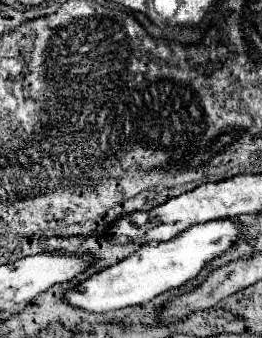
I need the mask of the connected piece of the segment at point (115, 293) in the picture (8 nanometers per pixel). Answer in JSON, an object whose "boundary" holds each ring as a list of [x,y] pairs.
{"boundary":[[[230,219],[192,225],[170,241],[138,247],[126,259],[122,259],[116,265],[106,267],[106,269],[94,273],[92,277],[88,277],[86,281],[78,283],[74,289],[64,293],[64,297],[66,297],[68,305],[90,311],[90,313],[106,313],[106,311],[124,309],[130,305],[148,303],[156,295],[160,295],[168,289],[176,289],[176,287],[184,285],[188,279],[196,277],[208,261],[212,261],[214,257],[228,251],[240,235],[242,235],[240,225],[232,223]]]}

